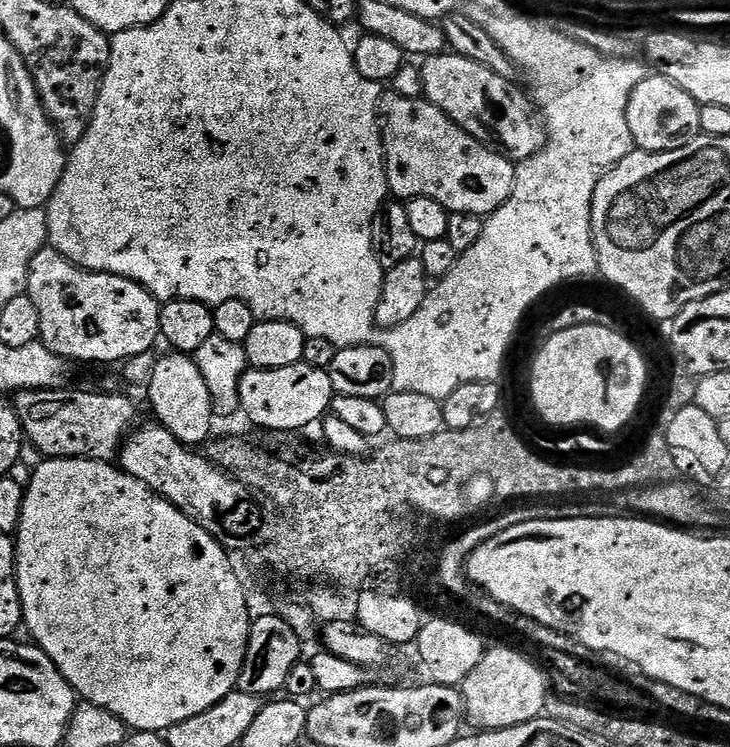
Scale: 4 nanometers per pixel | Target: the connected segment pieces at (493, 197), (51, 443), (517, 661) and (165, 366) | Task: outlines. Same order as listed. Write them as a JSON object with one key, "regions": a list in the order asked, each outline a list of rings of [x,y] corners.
{"regions":[[[[391,90],[380,97],[384,138],[384,169],[389,193],[401,202],[430,198],[448,213],[461,212],[487,218],[510,198],[516,164],[500,152],[478,142],[438,106],[426,99],[402,98]]],[[[103,390],[68,391],[18,391],[15,393],[16,413],[24,427],[27,443],[31,447],[33,444],[44,458],[115,461],[126,437],[137,423],[135,422],[135,402],[128,396],[109,394]]],[[[491,647],[488,651],[485,651],[478,666],[474,670],[470,670],[470,674],[464,679],[462,695],[467,719],[470,722],[472,720],[475,729],[481,731],[506,729],[510,726],[537,720],[543,715],[545,698],[548,695],[547,677],[533,659],[530,661],[524,655],[510,648],[492,649]]],[[[168,354],[160,356],[153,367],[153,376],[150,378],[146,393],[152,403],[152,412],[161,428],[170,430],[178,442],[189,446],[207,445],[213,435],[212,424],[214,417],[211,410],[210,392],[202,371],[196,365],[195,359],[188,354]]]]}

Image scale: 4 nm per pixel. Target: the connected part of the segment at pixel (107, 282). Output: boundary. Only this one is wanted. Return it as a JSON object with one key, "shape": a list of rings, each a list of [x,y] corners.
{"shape":[[[46,246],[30,262],[27,296],[38,306],[40,319],[40,340],[69,362],[81,360],[84,364],[115,364],[138,355],[153,351],[161,339],[160,309],[161,301],[153,298],[138,282],[105,272],[91,272],[71,264],[69,260],[51,246]]]}

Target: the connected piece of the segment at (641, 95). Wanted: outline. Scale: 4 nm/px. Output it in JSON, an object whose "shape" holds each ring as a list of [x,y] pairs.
{"shape":[[[648,74],[630,94],[628,121],[632,143],[642,152],[669,152],[682,150],[682,146],[690,146],[702,135],[700,131],[700,105],[682,86],[674,86],[664,76]]]}

